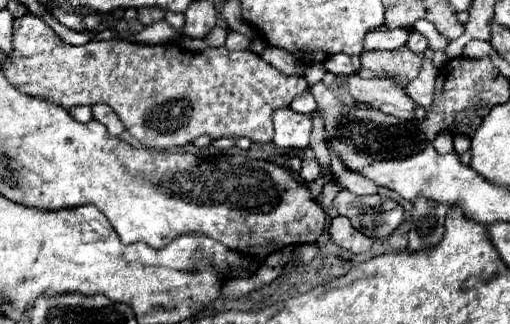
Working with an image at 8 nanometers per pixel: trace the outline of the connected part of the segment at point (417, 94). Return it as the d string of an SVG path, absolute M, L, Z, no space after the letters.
M426 49L426 61L418 77L406 85L406 91L412 99L428 112L432 107L438 69L432 65L432 49Z

